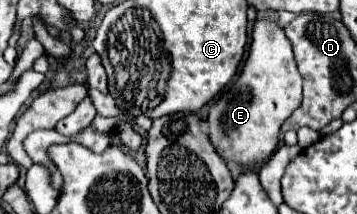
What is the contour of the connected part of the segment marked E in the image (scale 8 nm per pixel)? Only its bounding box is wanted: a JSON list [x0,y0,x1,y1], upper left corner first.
[210,19,302,165]

